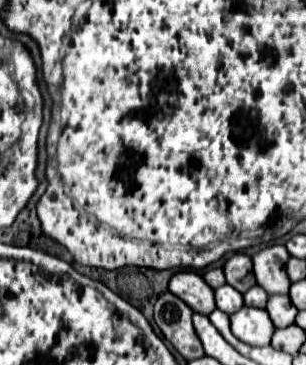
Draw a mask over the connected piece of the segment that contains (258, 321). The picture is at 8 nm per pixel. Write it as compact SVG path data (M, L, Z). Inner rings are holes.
M241 307L237 313L231 315L231 331L247 345L265 347L271 343L275 327L265 309Z

